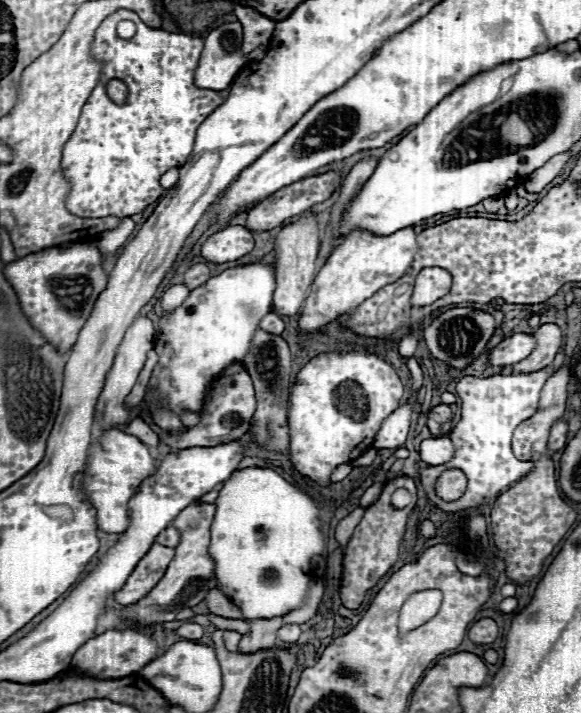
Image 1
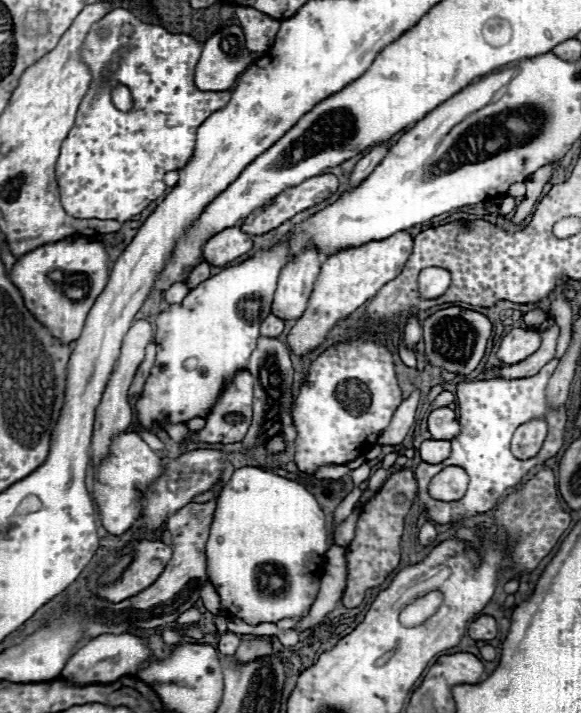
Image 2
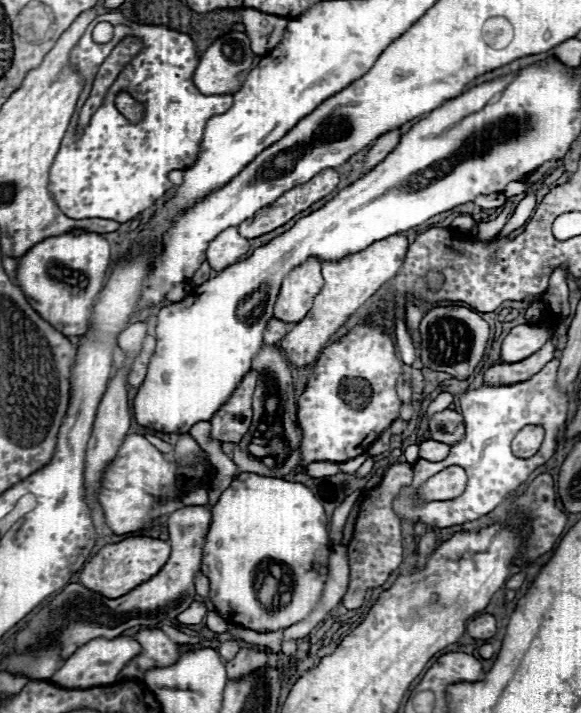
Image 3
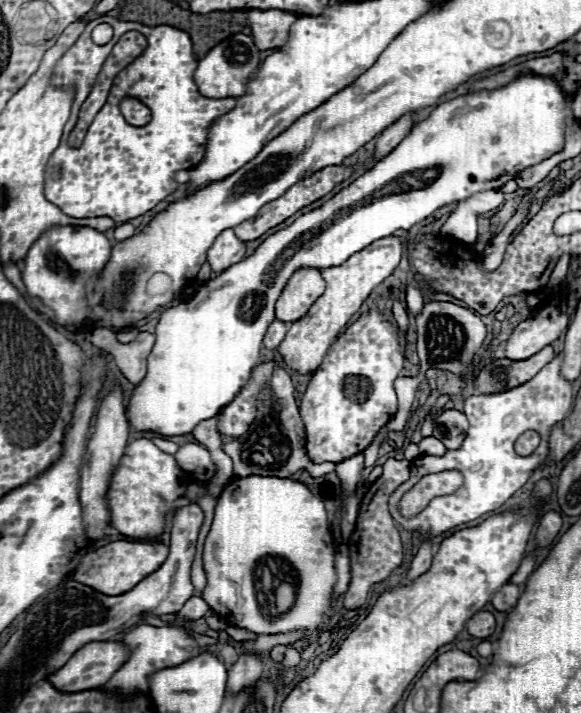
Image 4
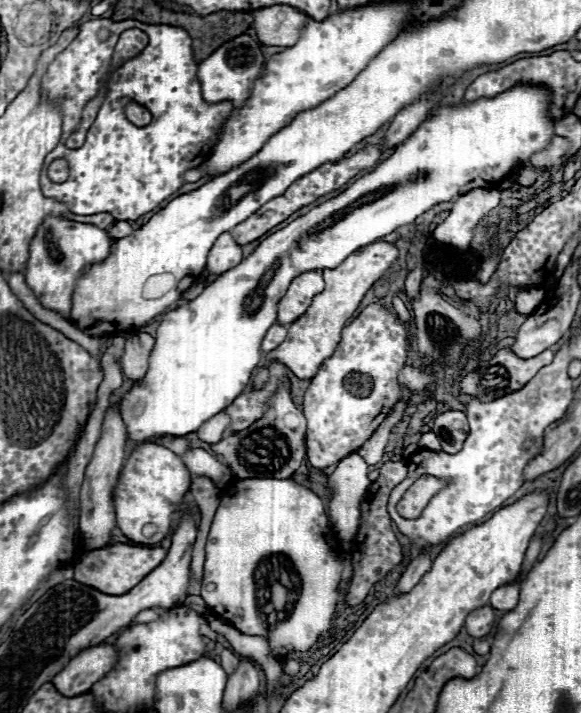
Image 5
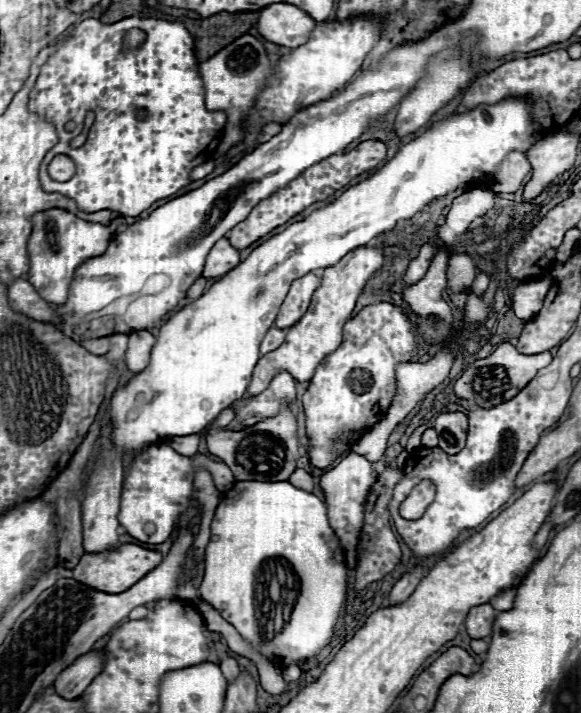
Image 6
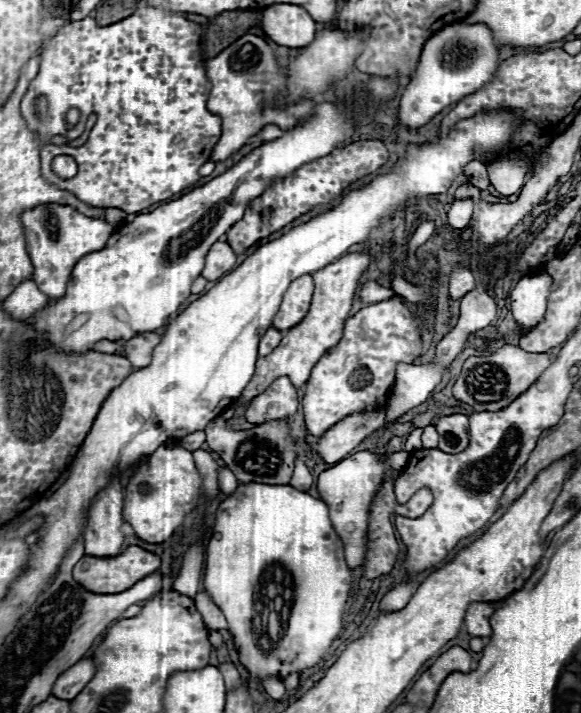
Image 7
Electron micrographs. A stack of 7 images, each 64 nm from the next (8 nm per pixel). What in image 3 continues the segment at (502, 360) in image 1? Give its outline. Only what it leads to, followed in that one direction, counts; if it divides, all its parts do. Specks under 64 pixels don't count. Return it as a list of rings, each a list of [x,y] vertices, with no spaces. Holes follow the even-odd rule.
[[[542,320],[540,324],[520,324],[512,328],[502,342],[502,352],[500,352],[502,360],[512,364],[532,356],[546,344],[552,332],[554,324],[550,320]]]

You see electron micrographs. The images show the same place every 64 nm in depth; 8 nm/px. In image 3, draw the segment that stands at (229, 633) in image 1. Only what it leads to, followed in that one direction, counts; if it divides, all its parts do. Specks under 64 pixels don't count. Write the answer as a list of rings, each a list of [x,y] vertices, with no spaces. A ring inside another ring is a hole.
[[[230,638],[230,640],[224,640],[222,644],[220,644],[220,656],[224,658],[224,660],[232,660],[234,656],[236,656],[236,652],[240,650],[240,646],[238,646],[238,640],[234,640],[234,638]]]

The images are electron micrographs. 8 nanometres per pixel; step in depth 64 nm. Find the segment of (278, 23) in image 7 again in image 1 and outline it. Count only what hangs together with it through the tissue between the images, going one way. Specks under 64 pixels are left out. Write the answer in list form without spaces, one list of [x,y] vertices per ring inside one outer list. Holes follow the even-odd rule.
[[[236,6],[234,14],[238,16],[238,20],[244,26],[244,42],[242,42],[242,56],[248,56],[254,48],[258,46],[268,46],[272,32],[274,32],[274,20],[262,16],[260,12],[256,12],[254,8],[248,6]]]

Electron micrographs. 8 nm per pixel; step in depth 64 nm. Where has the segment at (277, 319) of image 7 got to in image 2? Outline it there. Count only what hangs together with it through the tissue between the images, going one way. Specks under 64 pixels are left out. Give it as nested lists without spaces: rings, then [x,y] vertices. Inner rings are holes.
[[[312,246],[304,248],[282,268],[272,304],[274,316],[280,316],[282,320],[302,316],[308,304],[308,296],[314,288],[316,276],[320,274],[318,254],[320,252]]]

